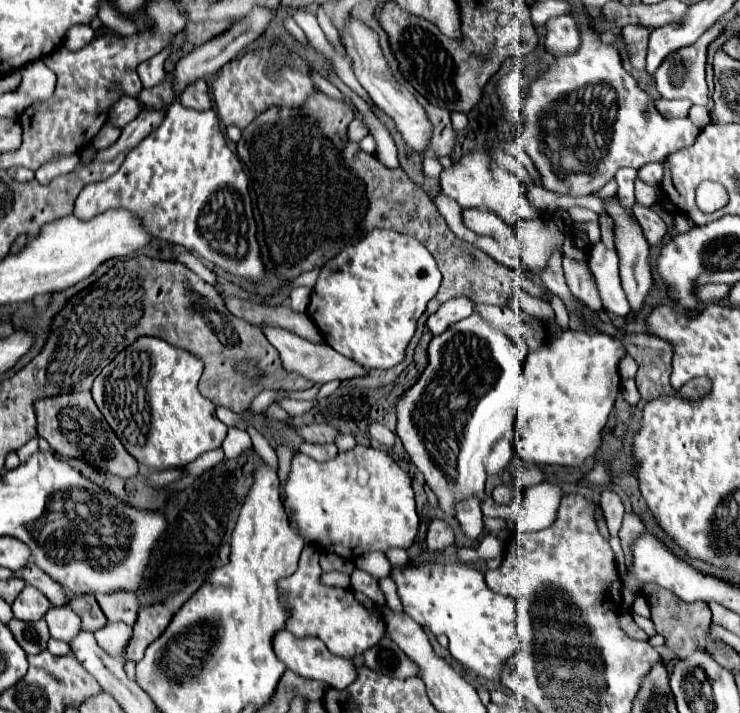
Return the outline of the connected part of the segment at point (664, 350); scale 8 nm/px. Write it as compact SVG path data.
M597 322L597 326L601 332L625 340L629 356L633 356L633 360L639 364L635 380L645 400L655 400L673 394L673 388L669 384L673 350L665 340L651 334L623 334L613 324Z

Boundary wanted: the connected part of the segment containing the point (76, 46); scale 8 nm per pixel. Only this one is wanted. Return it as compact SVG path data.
M77 24L77 26L71 26L69 28L69 34L65 34L63 46L77 51L95 38L95 30L91 26L83 26L83 24Z

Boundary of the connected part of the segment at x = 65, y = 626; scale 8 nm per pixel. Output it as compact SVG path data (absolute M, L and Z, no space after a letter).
M69 606L51 608L45 614L45 620L49 624L51 638L63 640L63 642L71 642L73 634L77 634L77 630L81 630L81 620L77 618L77 614Z

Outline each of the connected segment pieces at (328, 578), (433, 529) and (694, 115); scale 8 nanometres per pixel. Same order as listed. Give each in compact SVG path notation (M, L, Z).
M337 570L325 572L325 574L321 576L321 580L323 580L327 586L343 586L343 588L349 586L349 576L347 576L345 572L337 572Z
M433 518L431 524L429 524L429 530L427 530L427 548L431 550L441 550L449 544L453 544L453 526L447 524L445 520L441 518Z
M693 105L689 110L688 117L700 128L705 127L711 122L709 111L704 106Z

